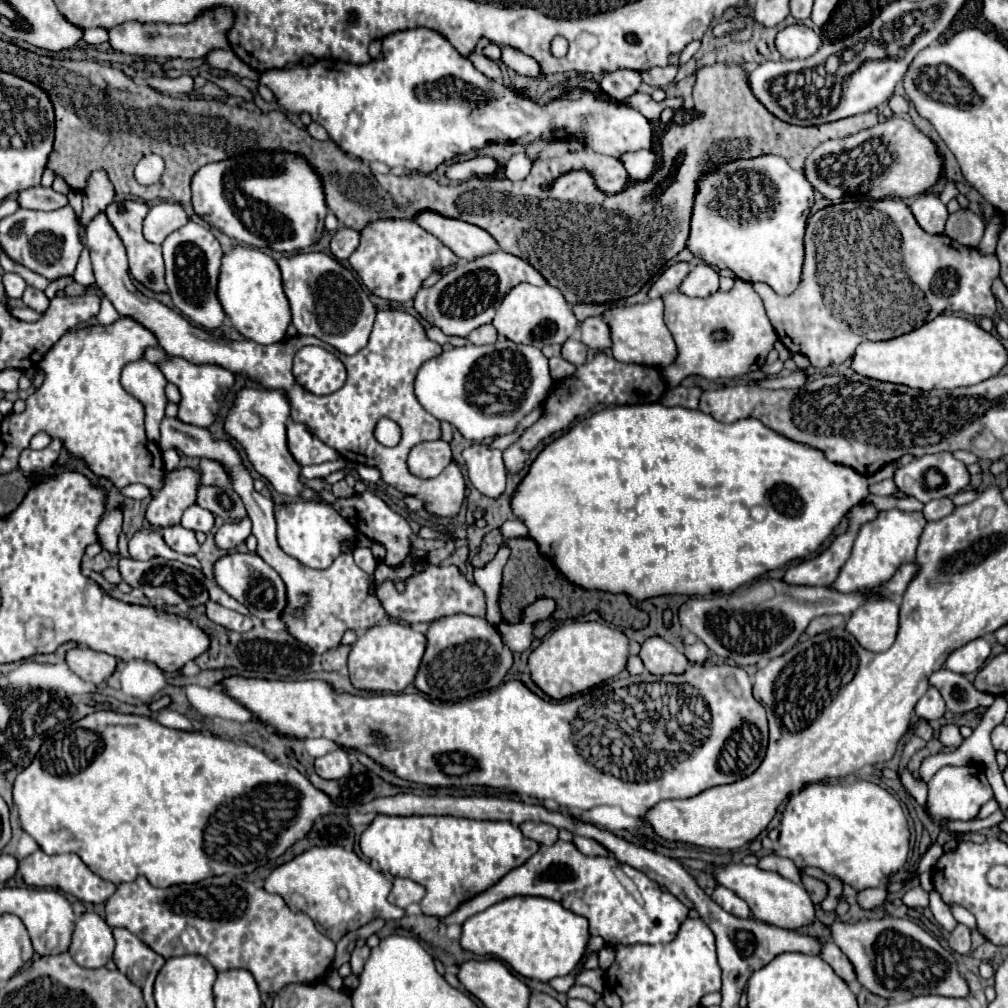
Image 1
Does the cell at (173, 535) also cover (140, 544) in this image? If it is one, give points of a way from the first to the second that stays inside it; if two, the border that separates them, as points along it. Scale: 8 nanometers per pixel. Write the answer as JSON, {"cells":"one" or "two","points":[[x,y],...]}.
{"cells":"two","points":[[144,528],[160,534],[164,542],[172,550],[185,555],[195,555]]}

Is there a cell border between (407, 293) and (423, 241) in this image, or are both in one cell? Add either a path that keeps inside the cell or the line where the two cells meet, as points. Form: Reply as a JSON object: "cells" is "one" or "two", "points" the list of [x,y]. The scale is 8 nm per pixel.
{"cells":"one","points":[[414,249]]}

